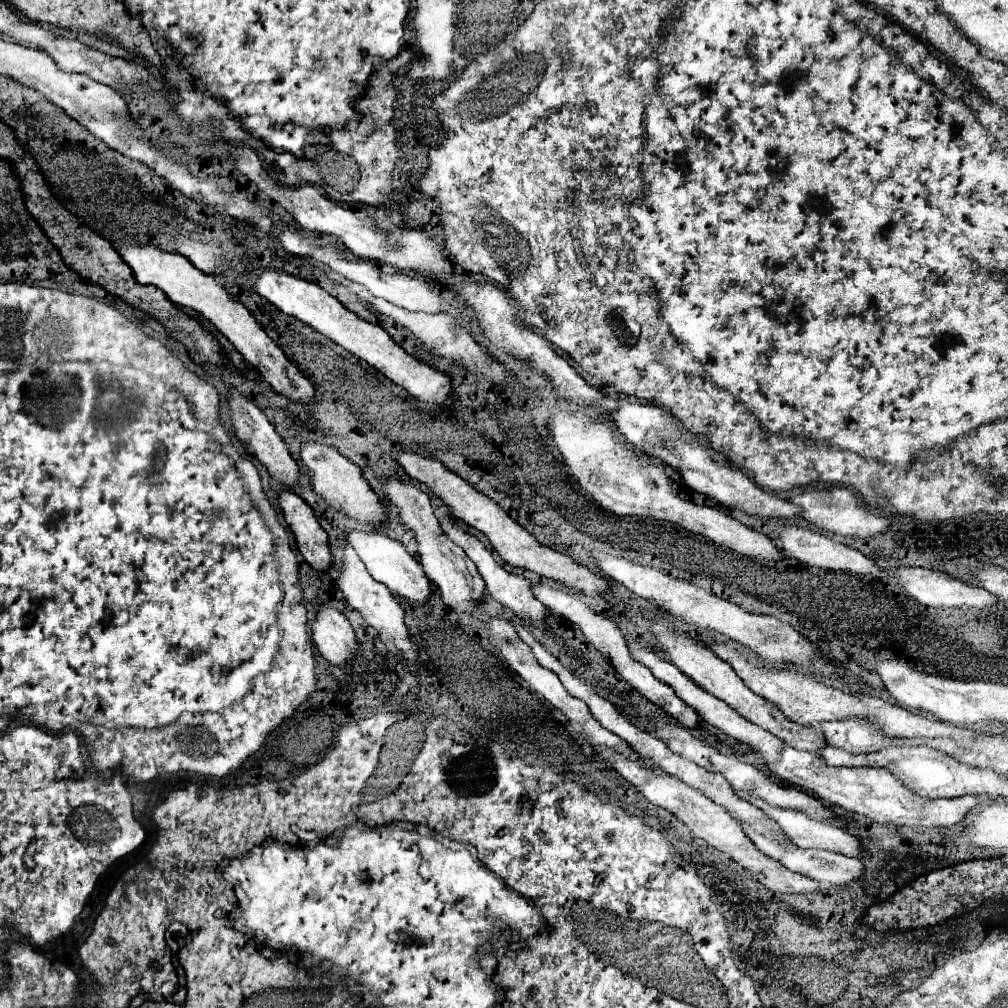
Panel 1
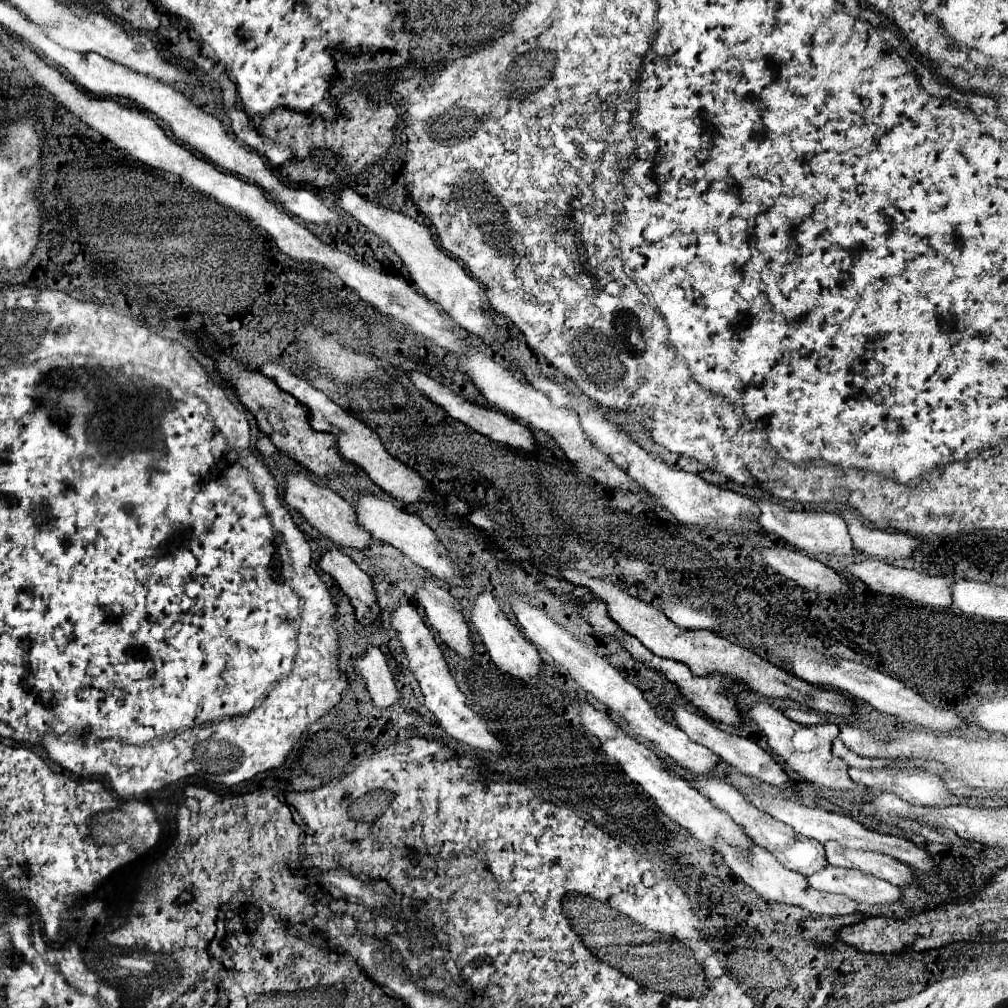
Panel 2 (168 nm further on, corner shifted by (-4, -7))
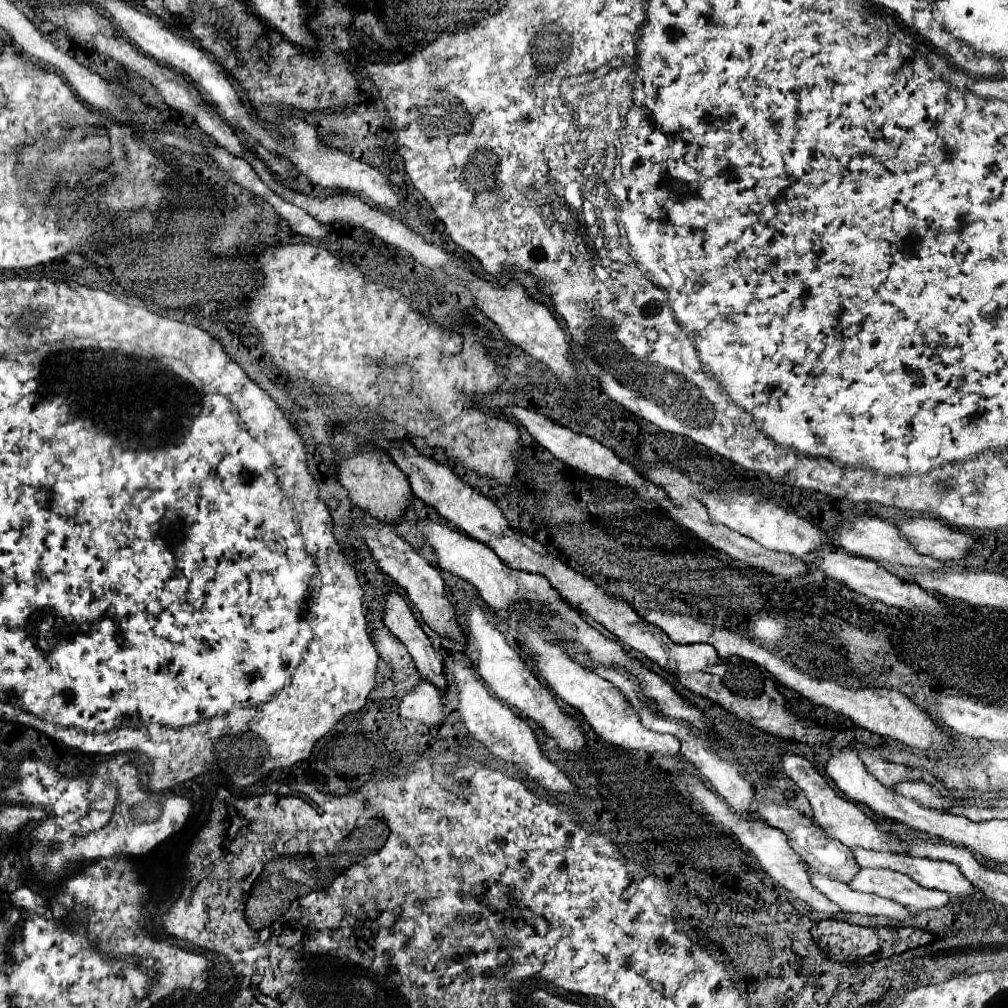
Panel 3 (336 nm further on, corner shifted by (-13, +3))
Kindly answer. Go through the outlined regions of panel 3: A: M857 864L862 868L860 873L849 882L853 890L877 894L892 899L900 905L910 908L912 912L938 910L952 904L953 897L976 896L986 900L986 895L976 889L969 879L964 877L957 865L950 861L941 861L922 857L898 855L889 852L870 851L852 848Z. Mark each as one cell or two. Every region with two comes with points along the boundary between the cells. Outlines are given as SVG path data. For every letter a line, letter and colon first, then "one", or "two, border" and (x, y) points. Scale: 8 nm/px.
A: two, border (862, 868), (884, 867), (898, 870), (907, 874), (926, 888), (943, 890), (952, 897)

